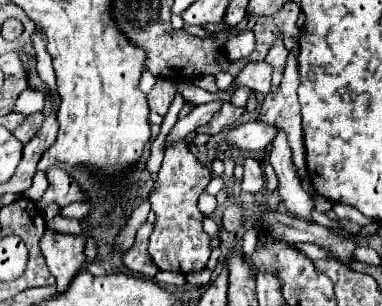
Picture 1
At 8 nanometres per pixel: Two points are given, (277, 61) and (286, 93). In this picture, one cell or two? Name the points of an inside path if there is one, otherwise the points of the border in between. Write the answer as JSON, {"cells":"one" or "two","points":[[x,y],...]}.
{"cells":"two","points":[[274,89],[278,87],[278,85],[281,83],[281,80],[283,79],[286,63],[291,52]]}

